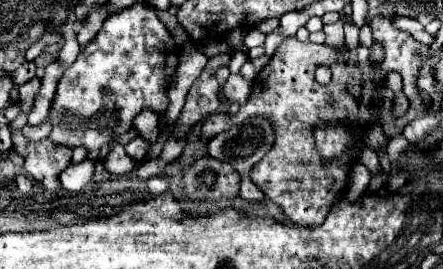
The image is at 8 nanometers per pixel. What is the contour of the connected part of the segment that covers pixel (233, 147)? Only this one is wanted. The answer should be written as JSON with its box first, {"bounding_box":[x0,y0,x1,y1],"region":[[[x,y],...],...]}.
{"bounding_box":[206,117,274,203],"region":[[[256,117],[256,119],[248,119],[248,121],[244,121],[242,125],[232,127],[232,129],[226,131],[226,133],[218,133],[218,135],[214,135],[214,137],[208,141],[206,149],[208,149],[208,155],[210,155],[210,157],[214,157],[214,159],[218,159],[218,161],[226,161],[226,163],[230,163],[230,165],[242,175],[240,197],[246,199],[246,201],[256,201],[256,203],[258,203],[258,201],[264,199],[264,195],[260,195],[260,189],[250,181],[248,173],[250,173],[250,169],[252,169],[252,167],[254,167],[254,165],[256,165],[256,163],[270,151],[272,143],[274,143],[274,131],[272,131],[270,123],[268,123],[266,119]]]}

